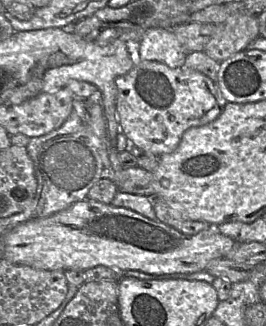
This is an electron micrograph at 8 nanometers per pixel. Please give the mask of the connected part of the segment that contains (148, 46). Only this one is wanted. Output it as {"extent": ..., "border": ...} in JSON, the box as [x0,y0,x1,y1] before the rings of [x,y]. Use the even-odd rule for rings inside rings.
{"extent":[140,28,187,68],"border":[[[152,28],[141,37],[140,61],[158,61],[170,68],[178,68],[183,66],[187,54],[173,30]]]}

